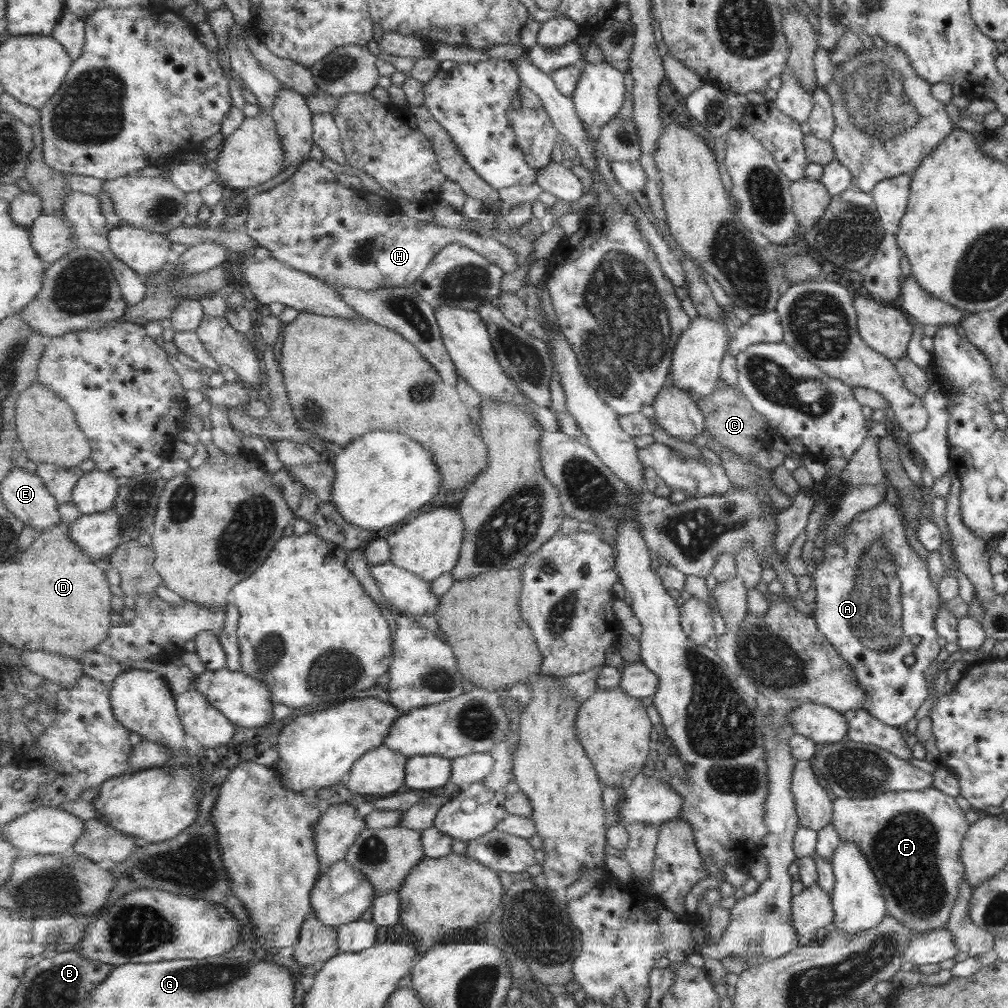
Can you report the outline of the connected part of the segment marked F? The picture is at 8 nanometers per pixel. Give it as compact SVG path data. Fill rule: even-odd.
M934 787L885 791L873 798L835 797L831 801L831 810L829 823L833 825L839 840L852 840L865 855L869 870L881 889L886 914L917 934L944 927L964 876L960 844L969 825L954 798Z

